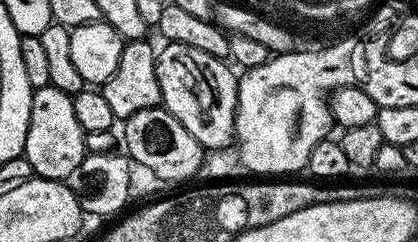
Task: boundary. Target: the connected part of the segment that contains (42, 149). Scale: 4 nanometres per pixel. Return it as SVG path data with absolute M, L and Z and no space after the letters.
M53 85L33 90L31 115L27 127L27 139L23 156L29 160L34 174L49 181L65 181L72 178L73 172L85 158L85 135L75 117L73 97L59 91Z

